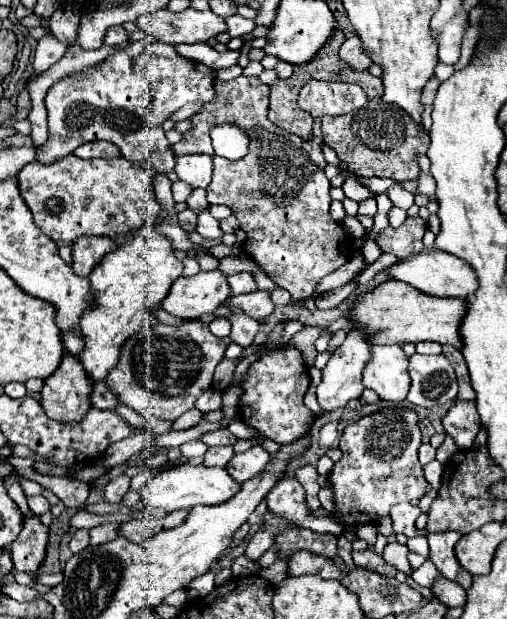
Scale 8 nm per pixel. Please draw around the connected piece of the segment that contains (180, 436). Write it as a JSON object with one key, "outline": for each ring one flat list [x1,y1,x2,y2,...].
{"outline":[[202,422,202,424,198,424,198,426,192,428,192,430,174,430,174,432,170,432,170,434,158,435,153,446,166,448,179,447,184,444,184,442,188,442,188,440,198,438,202,432,206,432,206,430,216,430,216,428,220,428,220,424,216,424,216,422]]}

